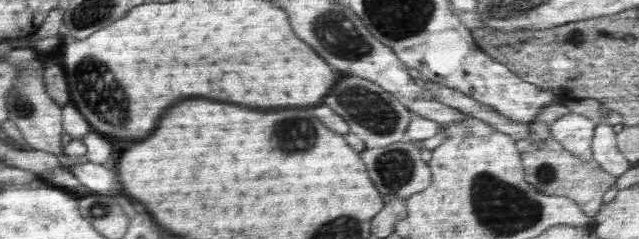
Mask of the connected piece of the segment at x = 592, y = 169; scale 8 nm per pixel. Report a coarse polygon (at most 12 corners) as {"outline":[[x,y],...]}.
{"outline":[[529,125],[516,140],[525,180],[594,216],[617,180]]}

